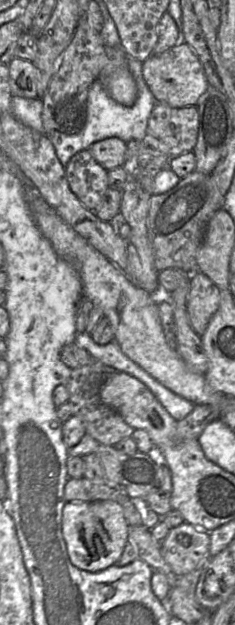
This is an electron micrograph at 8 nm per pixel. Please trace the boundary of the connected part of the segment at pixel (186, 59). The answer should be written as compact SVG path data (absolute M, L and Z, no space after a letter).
M180 41L161 54L151 55L142 63L142 75L156 102L170 107L196 106L209 86L199 58L185 41Z

